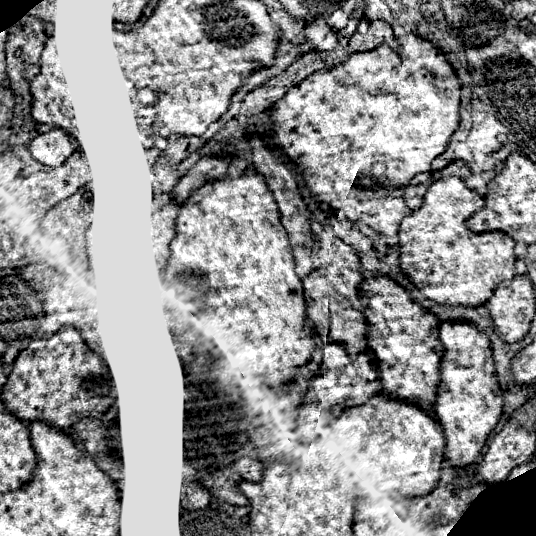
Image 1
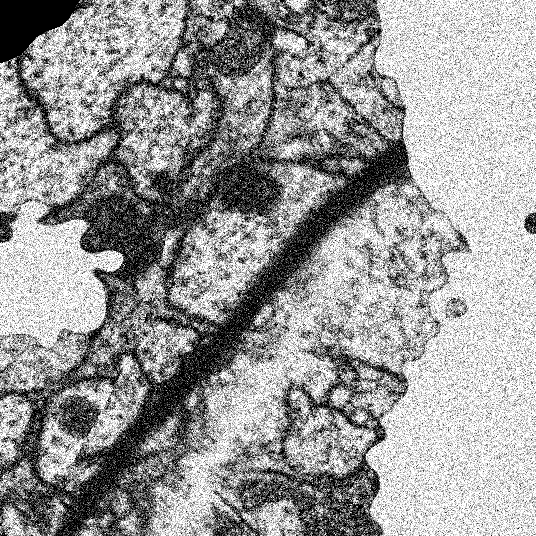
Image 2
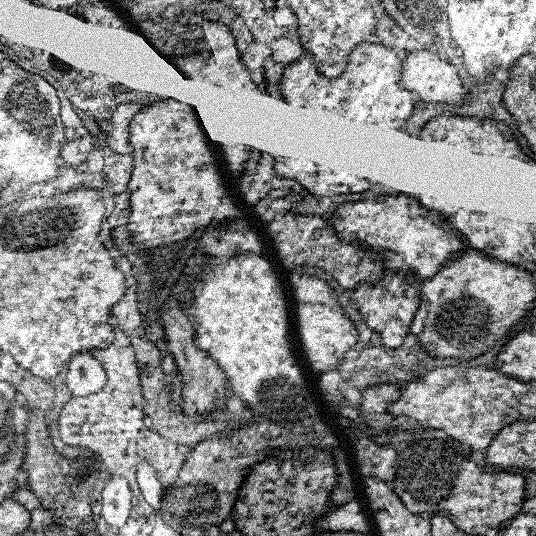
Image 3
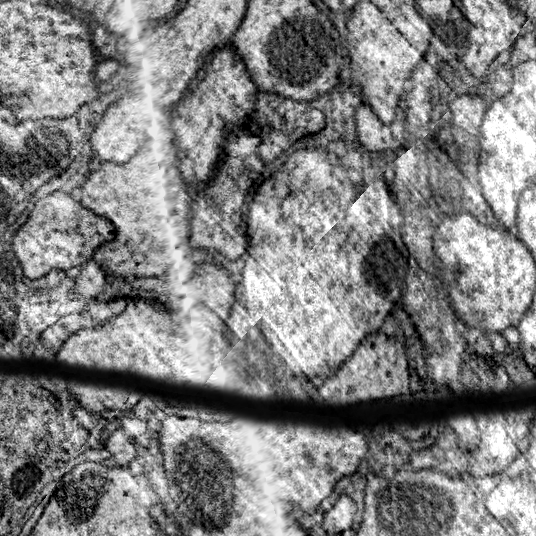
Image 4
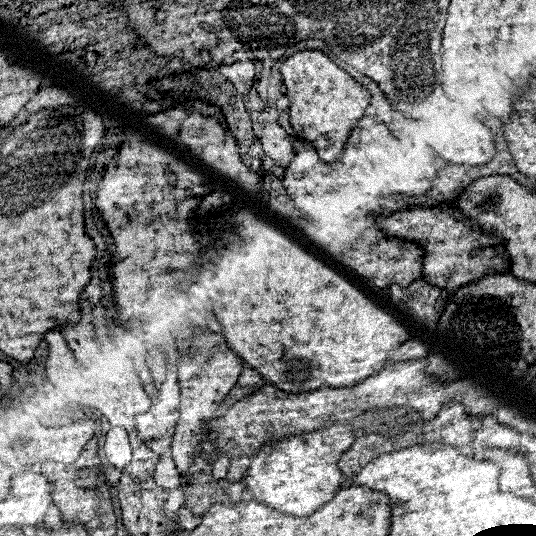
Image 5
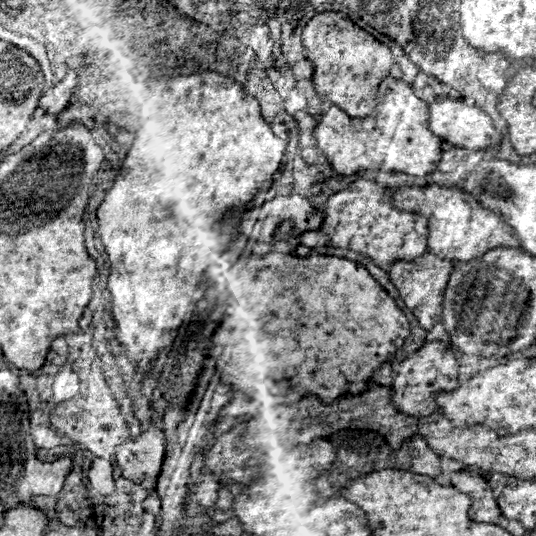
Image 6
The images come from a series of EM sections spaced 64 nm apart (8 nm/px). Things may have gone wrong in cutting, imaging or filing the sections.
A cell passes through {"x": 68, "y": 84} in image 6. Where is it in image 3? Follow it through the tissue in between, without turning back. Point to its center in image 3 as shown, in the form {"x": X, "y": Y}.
{"x": 75, "y": 154}

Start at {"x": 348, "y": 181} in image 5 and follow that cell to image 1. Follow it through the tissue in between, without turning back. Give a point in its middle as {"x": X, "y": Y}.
{"x": 448, "y": 263}

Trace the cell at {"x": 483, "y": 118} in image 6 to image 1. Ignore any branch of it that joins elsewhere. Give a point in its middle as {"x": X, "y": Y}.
{"x": 512, "y": 306}

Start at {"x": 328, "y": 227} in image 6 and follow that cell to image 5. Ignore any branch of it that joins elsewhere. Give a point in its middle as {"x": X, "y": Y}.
{"x": 349, "y": 240}

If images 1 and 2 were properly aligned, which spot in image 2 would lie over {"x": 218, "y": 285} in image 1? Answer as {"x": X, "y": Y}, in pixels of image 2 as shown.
{"x": 277, "y": 218}

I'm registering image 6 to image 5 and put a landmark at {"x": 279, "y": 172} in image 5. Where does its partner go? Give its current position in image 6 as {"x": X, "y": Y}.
{"x": 303, "y": 128}

